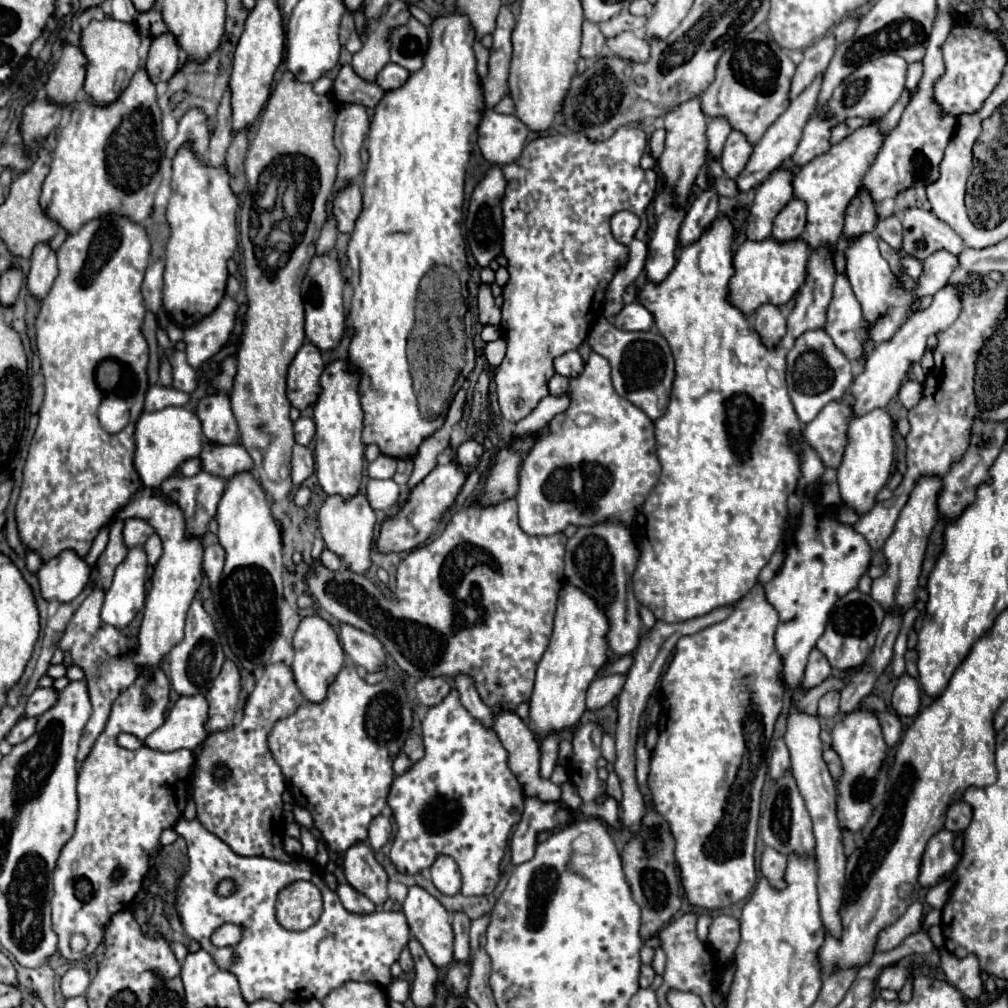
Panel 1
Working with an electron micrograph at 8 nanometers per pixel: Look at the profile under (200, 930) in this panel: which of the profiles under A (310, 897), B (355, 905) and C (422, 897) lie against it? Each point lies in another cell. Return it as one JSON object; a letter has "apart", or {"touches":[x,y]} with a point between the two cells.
{"A":{"touches":[277,900]},"B":{"touches":[349,910]},"C":{"touches":[406,921]}}

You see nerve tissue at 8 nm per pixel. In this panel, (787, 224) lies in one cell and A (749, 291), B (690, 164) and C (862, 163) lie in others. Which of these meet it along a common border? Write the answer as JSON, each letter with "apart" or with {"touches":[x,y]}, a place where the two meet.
{"A":{"touches":[784,242]},"B":"apart","C":{"touches":[806,212]}}

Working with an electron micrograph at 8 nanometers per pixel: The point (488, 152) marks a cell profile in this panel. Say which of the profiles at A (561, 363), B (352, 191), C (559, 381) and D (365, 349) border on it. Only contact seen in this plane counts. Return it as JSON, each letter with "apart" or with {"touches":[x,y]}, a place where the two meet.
{"A":"apart","B":"apart","C":"apart","D":{"touches":[480,121]}}

